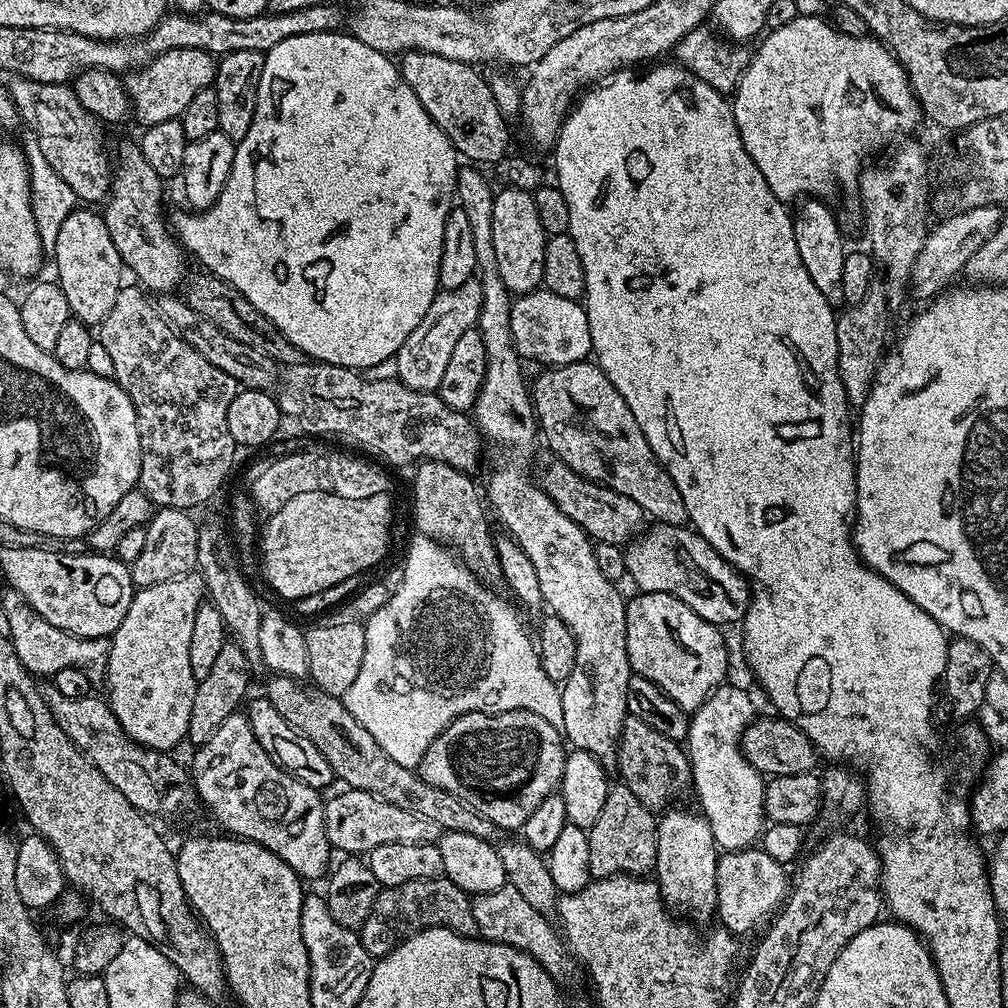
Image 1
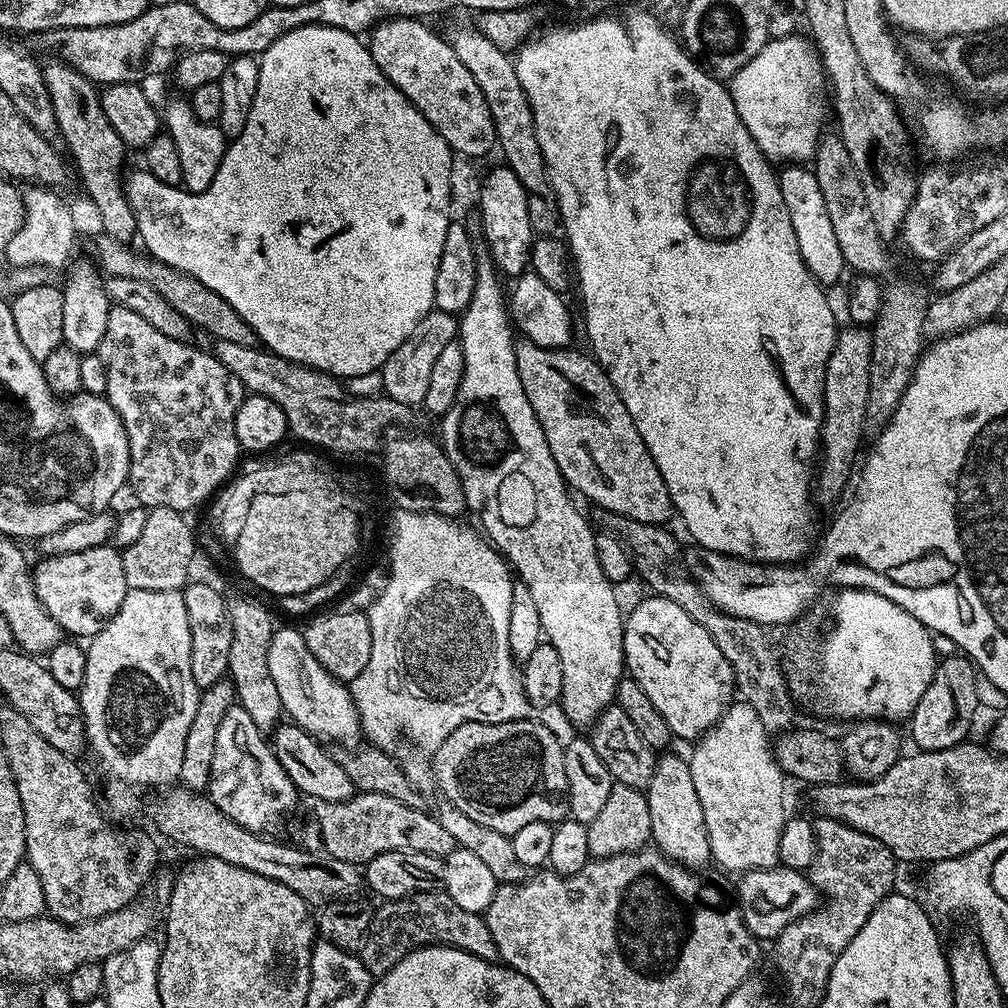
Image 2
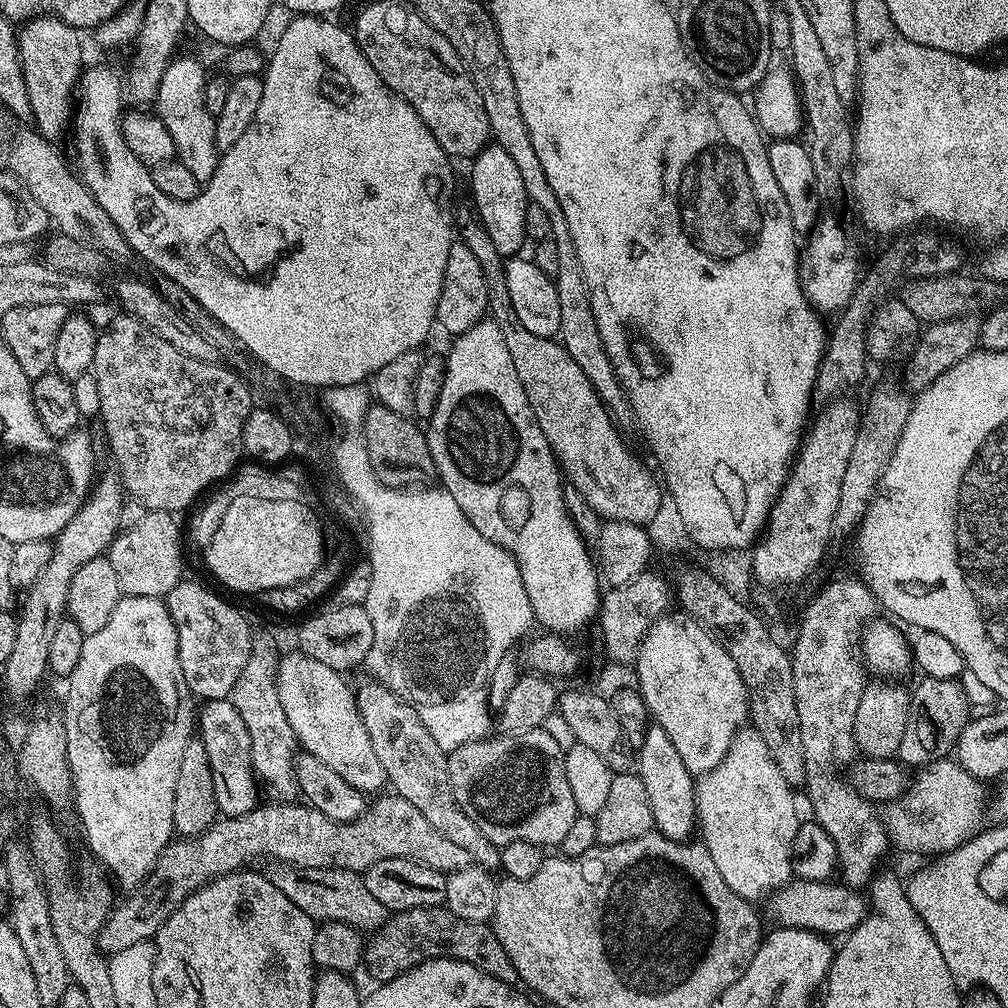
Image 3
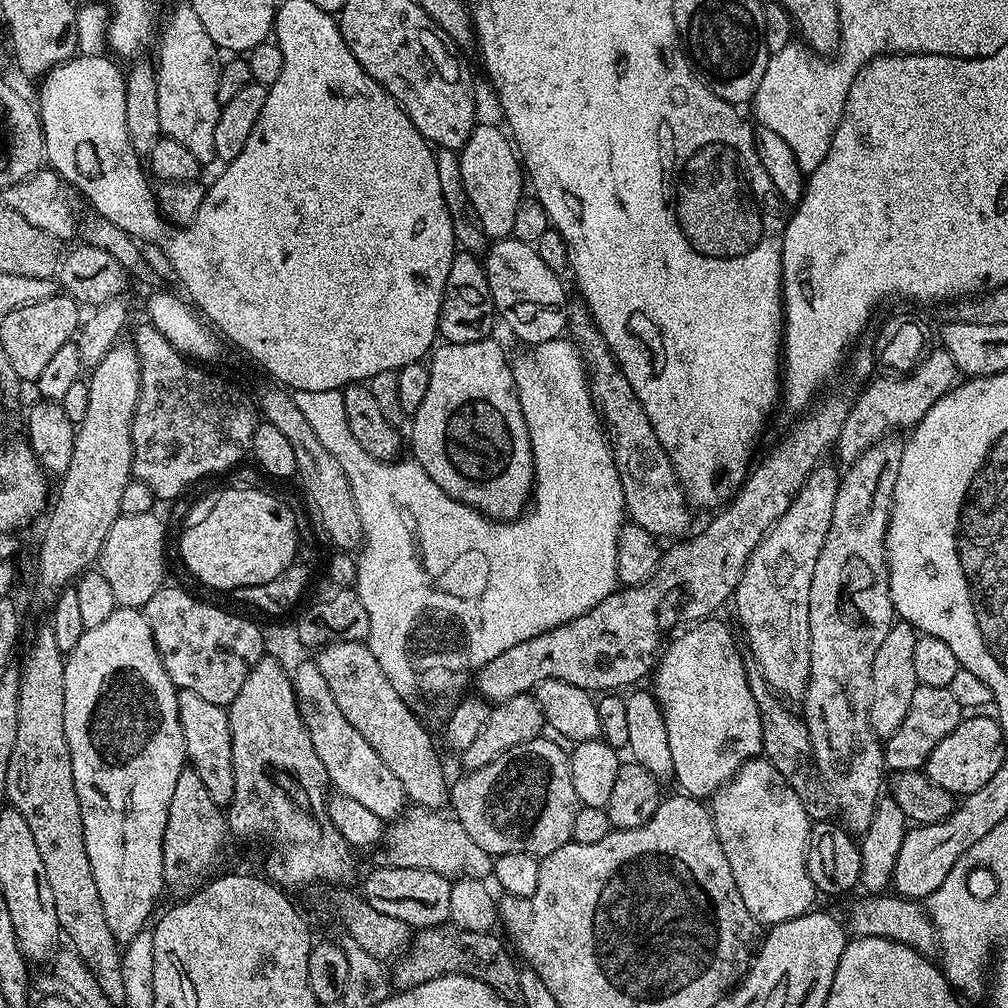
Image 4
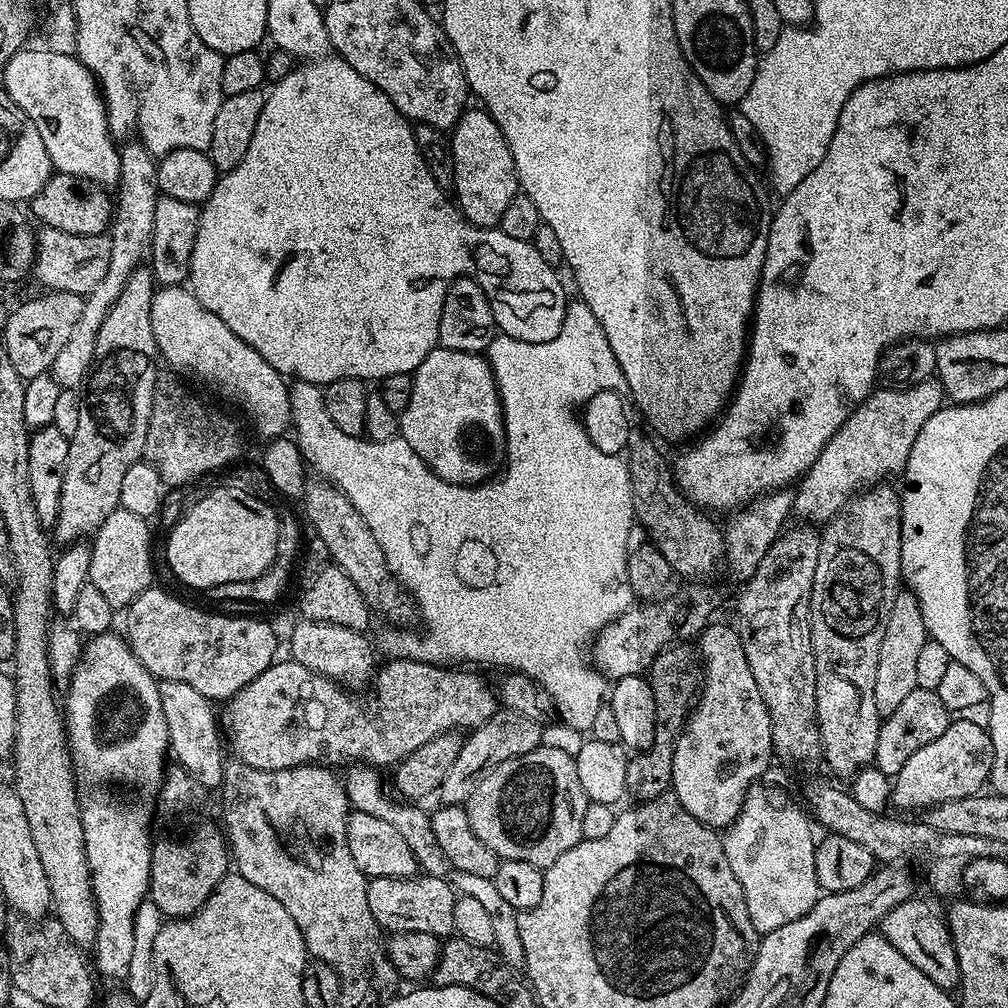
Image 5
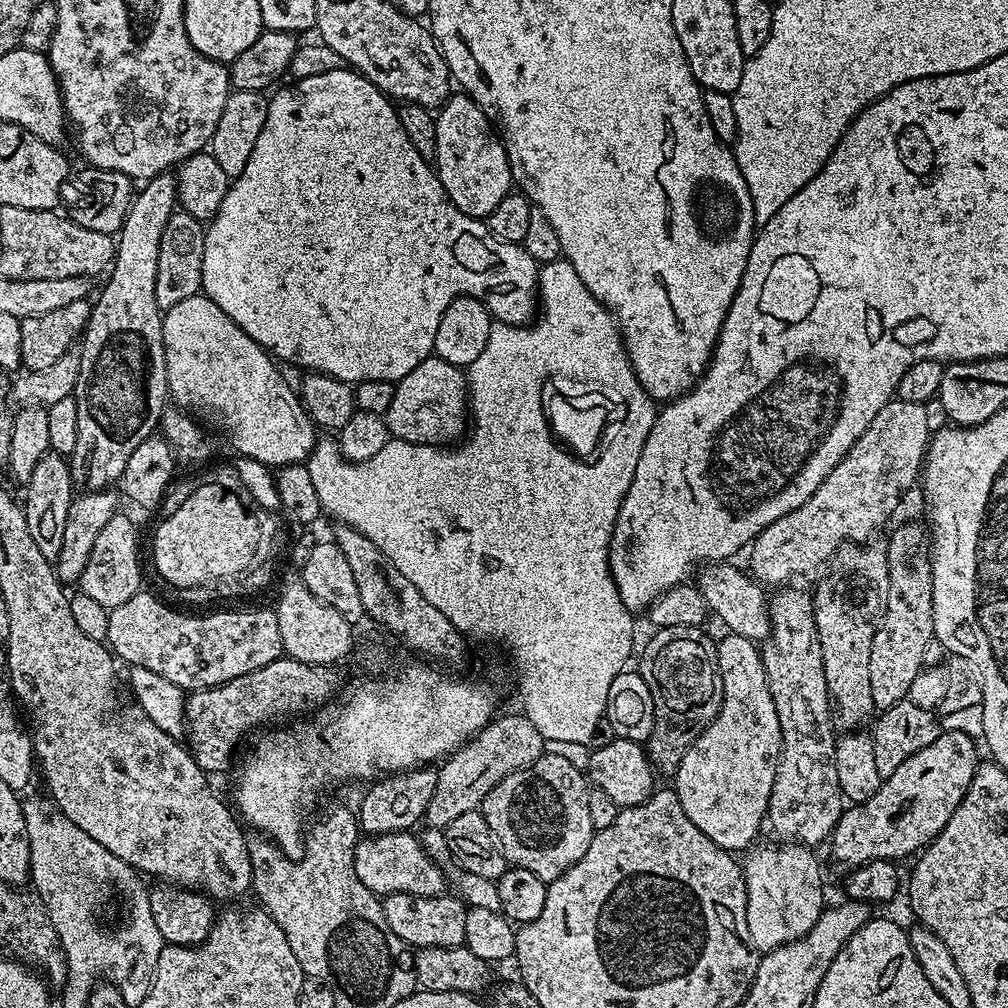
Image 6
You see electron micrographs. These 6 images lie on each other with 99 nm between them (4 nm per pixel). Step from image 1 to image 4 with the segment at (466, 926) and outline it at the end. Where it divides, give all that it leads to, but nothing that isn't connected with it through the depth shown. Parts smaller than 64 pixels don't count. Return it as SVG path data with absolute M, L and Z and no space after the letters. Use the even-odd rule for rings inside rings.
M451 922L419 929L413 935L412 943L409 944L404 955L391 965L391 983L397 989L403 990L422 986L422 982L430 982L446 974L462 974L486 982L513 1006L519 1005L522 1001L522 986L518 986L520 968L512 961L513 953L509 945L503 939L501 940L492 932L462 930Z

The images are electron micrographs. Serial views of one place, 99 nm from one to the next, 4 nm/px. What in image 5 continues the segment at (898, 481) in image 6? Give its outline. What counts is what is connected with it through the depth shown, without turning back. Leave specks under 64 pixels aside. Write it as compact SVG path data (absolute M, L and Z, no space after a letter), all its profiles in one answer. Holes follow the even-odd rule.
M936 378L923 380L909 388L877 387L872 395L866 397L852 411L850 418L836 431L834 438L826 442L814 466L810 466L808 473L799 481L794 492L795 515L797 517L800 515L804 519L801 521L804 522L816 522L812 520L827 522L838 515L840 509L865 488L892 478L888 476L899 477L908 464L910 450L914 450L914 438L918 438L922 426L926 426L926 422L930 422L932 415L940 411L945 400L944 387Z

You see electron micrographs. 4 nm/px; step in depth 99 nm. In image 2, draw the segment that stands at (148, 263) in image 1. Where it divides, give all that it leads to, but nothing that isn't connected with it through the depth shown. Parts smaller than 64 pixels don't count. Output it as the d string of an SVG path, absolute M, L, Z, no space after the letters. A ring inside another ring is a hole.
M59 58L49 60L52 61L48 65L43 65L42 73L44 75L44 85L48 87L48 93L50 94L50 102L54 106L56 132L58 136L64 139L64 144L68 147L69 153L67 152L67 155L70 160L70 155L72 155L72 160L76 163L76 172L80 175L80 180L84 183L84 188L88 191L88 196L92 199L97 214L100 215L100 224L104 227L101 229L116 240L131 241L136 236L136 219L132 213L132 207L128 205L122 183L122 173L125 171L124 151L126 151L124 139L116 133L114 126L110 126L110 122L100 105L100 92L97 85L86 79L82 74L78 74L78 70L74 70L63 60Z

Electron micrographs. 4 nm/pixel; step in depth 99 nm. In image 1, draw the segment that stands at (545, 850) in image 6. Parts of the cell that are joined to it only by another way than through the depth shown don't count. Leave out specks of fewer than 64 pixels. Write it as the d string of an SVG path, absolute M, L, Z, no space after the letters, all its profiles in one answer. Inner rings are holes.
M510 710L509 712L471 712L462 714L454 722L430 742L426 754L418 769L420 776L430 786L438 786L442 790L450 790L462 802L466 802L482 818L494 822L497 829L523 829L526 818L534 814L538 802L542 798L553 795L560 787L564 758L566 755L566 740L561 729L550 726L546 718L538 718L530 710Z

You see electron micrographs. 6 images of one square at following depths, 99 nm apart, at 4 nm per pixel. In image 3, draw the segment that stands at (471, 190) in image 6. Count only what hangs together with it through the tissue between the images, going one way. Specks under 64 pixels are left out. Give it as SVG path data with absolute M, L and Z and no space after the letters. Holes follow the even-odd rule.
M495 142L489 143L476 153L472 164L472 198L470 204L481 225L489 235L490 242L494 244L500 255L504 258L512 258L526 240L526 228L524 232L524 219L530 211L530 203L523 189L522 178L512 158L506 150Z

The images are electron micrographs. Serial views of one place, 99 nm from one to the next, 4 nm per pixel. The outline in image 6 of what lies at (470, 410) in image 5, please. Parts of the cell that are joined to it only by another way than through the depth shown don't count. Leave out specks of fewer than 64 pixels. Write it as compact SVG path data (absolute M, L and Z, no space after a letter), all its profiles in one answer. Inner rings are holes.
M433 354L418 362L418 366L410 370L410 374L395 381L395 386L390 410L386 410L383 416L388 424L389 433L395 439L404 440L408 444L448 446L465 435L470 409L468 381L465 369L461 365L451 364Z

